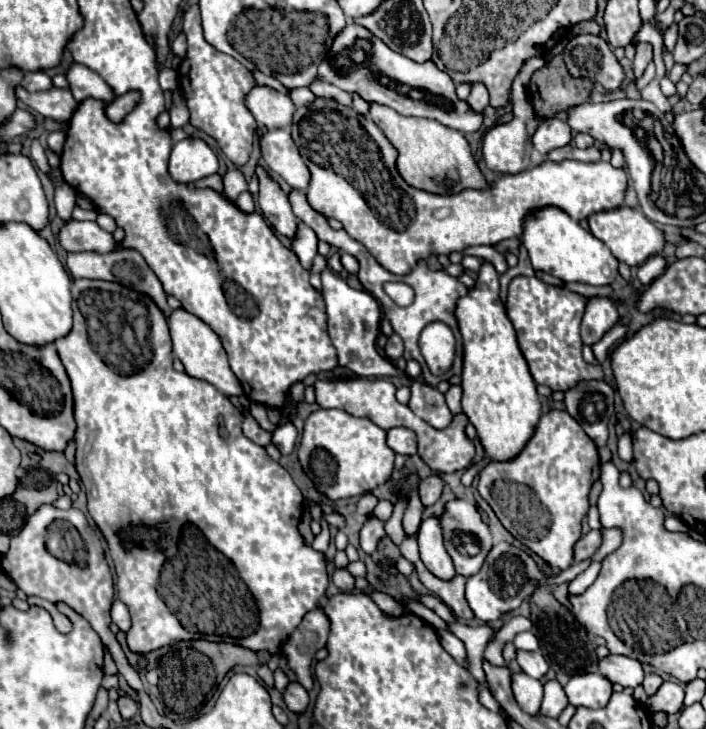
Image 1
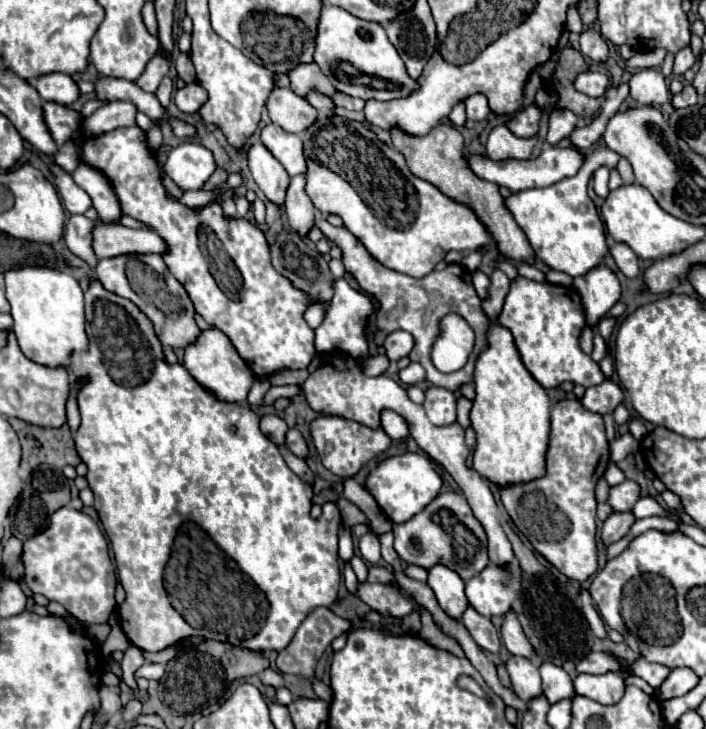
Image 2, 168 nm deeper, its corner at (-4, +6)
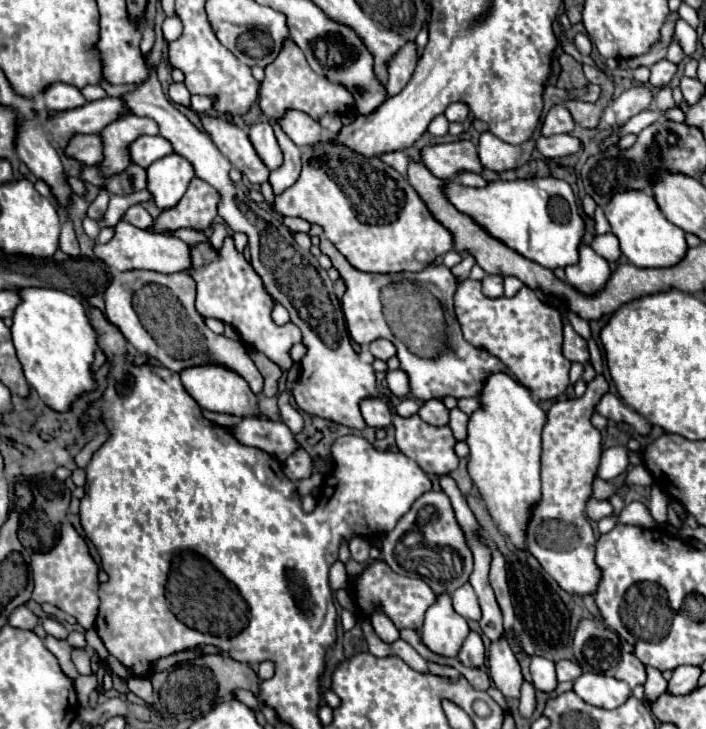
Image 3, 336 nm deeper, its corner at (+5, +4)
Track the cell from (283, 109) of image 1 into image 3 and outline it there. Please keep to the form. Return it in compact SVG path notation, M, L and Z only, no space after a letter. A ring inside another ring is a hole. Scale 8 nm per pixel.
M289 110L283 120L279 120L283 132L297 144L297 146L313 146L321 140L323 128L313 118L305 116L303 112Z

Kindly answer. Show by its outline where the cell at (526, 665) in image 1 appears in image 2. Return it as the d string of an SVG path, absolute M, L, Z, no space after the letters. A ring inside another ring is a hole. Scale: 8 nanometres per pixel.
M514 610L506 612L500 634L502 634L502 642L506 644L510 654L516 654L516 656L522 656L522 658L528 658L528 660L534 656L534 648L528 642L528 638L524 636L524 632L520 628L520 622L516 620Z

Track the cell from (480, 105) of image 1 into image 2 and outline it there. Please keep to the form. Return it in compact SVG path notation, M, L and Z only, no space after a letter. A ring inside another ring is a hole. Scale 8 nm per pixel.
M472 94L466 100L466 116L474 122L484 120L490 114L490 106L488 106L488 98L484 94Z

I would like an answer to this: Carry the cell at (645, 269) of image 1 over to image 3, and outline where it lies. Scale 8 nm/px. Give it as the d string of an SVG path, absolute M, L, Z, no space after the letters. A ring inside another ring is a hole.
M597 376L587 384L583 398L555 402L543 428L543 498L533 508L529 520L527 550L571 596L595 594L601 580L601 568L595 564L595 536L585 516L585 500L591 496L591 486L601 460L599 430L591 424L591 414L605 392L607 382L603 376Z

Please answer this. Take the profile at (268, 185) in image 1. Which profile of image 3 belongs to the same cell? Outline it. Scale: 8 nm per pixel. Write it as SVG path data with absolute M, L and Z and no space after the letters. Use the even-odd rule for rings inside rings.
M197 114L201 118L201 128L211 136L215 146L229 158L229 162L243 172L243 176L253 184L263 184L269 178L269 170L261 164L261 158L255 154L255 148L245 130L231 124L221 116Z

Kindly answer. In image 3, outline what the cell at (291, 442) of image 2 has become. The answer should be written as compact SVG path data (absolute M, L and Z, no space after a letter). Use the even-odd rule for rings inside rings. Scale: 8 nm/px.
M299 448L293 456L289 456L285 460L285 476L293 482L297 480L303 480L303 478L309 478L313 474L313 462L311 462L311 456Z

